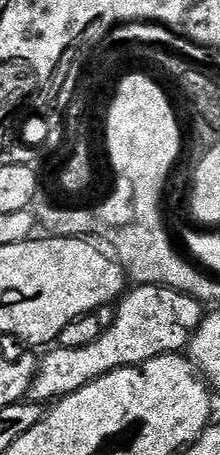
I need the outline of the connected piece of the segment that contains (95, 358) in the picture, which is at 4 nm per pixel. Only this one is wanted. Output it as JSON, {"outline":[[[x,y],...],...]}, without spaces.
{"outline":[[[157,284],[130,287],[116,305],[116,310],[115,322],[109,329],[101,332],[95,342],[74,348],[53,346],[46,351],[50,352],[45,357],[40,357],[37,372],[29,387],[28,399],[32,403],[52,405],[115,370],[130,368],[151,358],[180,353],[188,349],[189,342],[203,319],[203,305],[200,300],[170,288],[161,288]]]}

